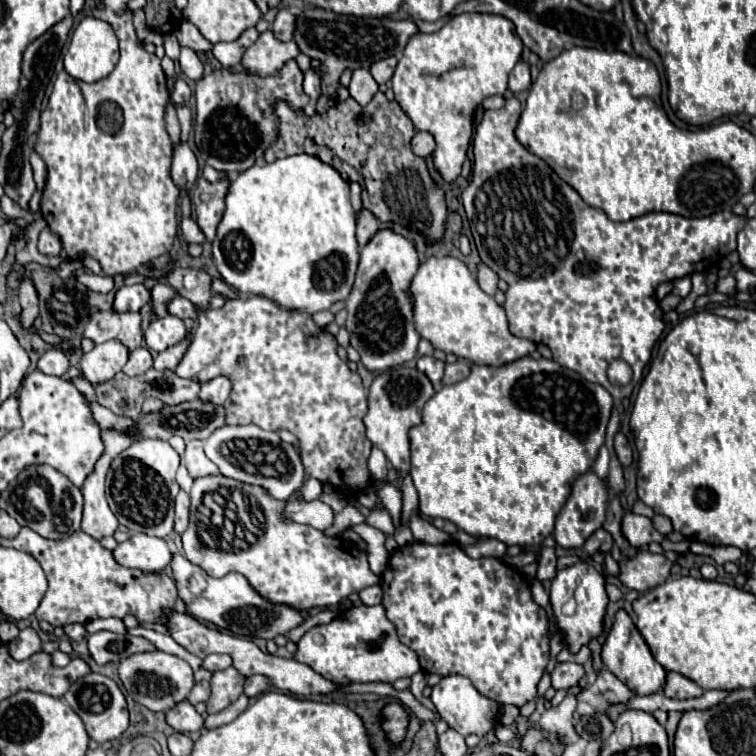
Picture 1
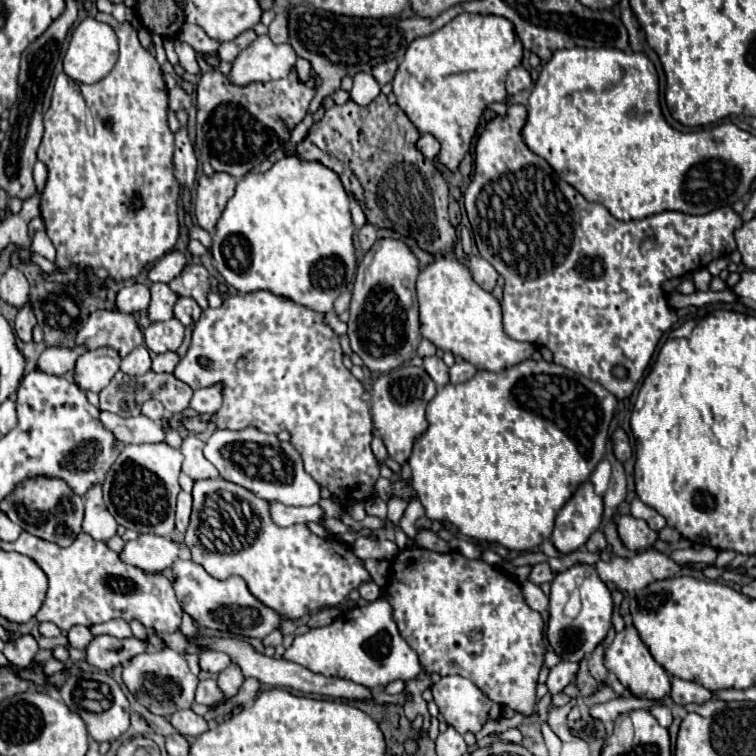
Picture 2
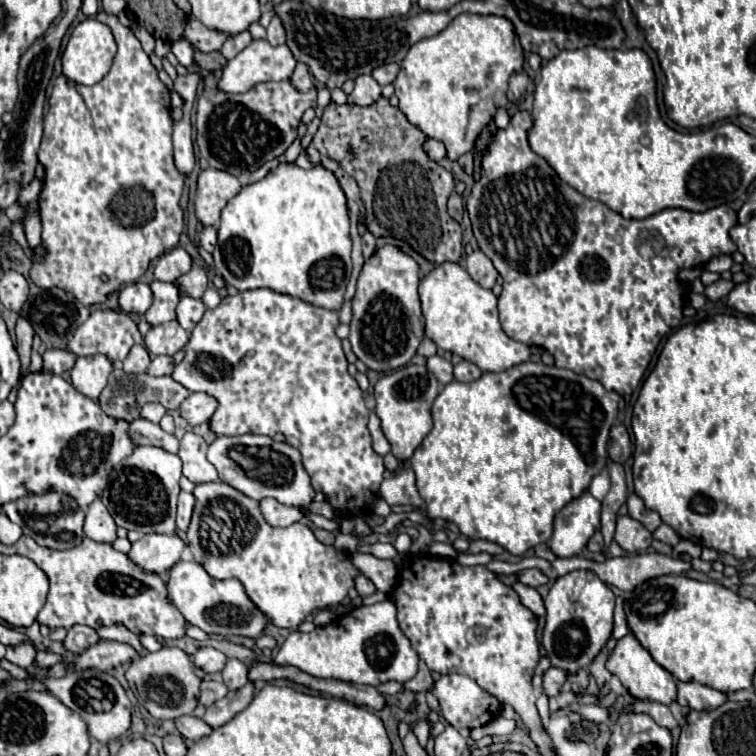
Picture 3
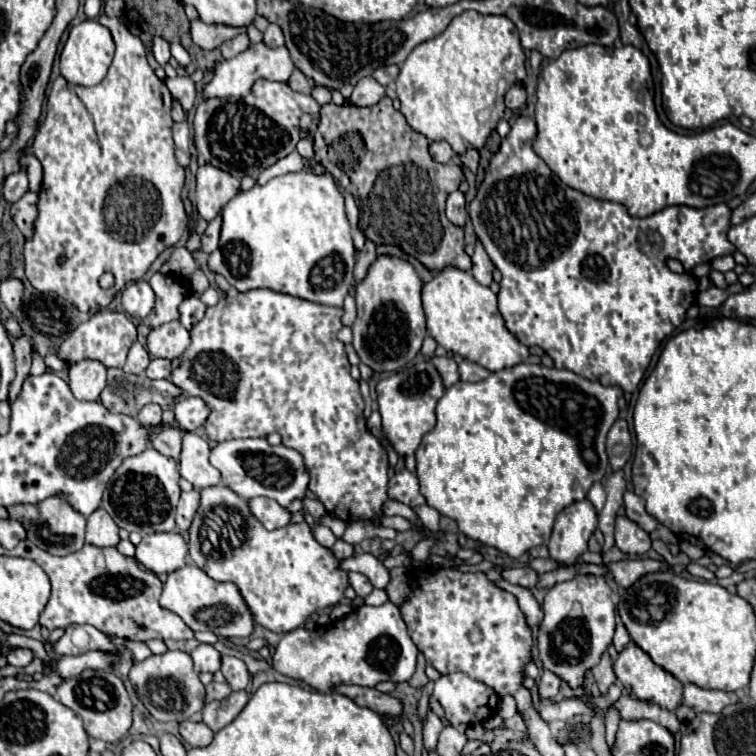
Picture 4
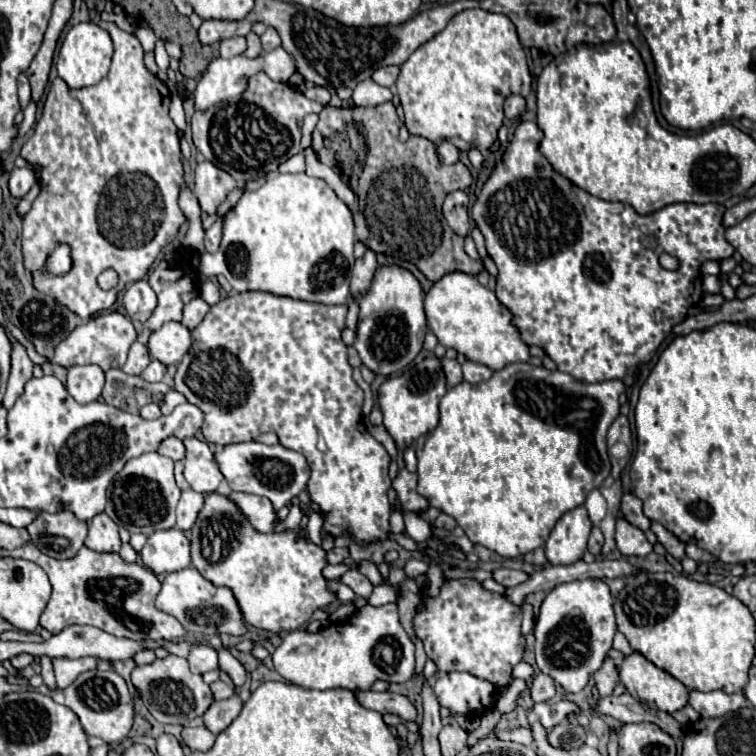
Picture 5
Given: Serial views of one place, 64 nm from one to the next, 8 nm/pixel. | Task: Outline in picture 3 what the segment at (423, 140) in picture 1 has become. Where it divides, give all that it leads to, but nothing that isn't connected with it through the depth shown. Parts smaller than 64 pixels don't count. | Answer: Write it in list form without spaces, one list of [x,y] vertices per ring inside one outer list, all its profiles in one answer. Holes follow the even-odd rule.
[[[426,138],[426,140],[424,140],[424,150],[426,150],[426,154],[428,154],[428,158],[430,158],[430,160],[440,162],[442,158],[446,158],[444,144],[442,144],[442,142],[438,142],[438,140],[434,140],[434,138]]]

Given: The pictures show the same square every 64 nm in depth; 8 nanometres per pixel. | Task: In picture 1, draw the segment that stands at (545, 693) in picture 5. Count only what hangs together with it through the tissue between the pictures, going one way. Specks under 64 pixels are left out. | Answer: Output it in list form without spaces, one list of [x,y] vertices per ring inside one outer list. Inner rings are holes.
[[[564,662],[564,664],[558,664],[552,672],[552,686],[556,690],[564,688],[574,688],[578,684],[578,680],[584,676],[584,668],[580,664],[574,664],[574,662]]]

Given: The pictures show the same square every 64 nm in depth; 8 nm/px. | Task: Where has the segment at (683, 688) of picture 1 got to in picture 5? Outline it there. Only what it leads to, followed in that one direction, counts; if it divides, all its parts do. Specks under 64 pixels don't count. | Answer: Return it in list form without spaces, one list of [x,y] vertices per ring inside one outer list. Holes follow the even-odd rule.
[[[690,690],[688,694],[688,704],[706,718],[716,718],[716,716],[724,716],[732,710],[738,710],[746,704],[746,698],[736,692],[736,694],[726,694],[722,690],[714,690],[714,692],[696,692]]]

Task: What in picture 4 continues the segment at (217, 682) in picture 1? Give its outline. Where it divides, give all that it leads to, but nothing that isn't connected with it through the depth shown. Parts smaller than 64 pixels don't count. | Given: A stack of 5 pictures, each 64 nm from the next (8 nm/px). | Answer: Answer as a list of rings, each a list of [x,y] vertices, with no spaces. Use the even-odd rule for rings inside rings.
[[[222,656],[222,674],[232,690],[242,690],[250,682],[250,672],[240,658]]]

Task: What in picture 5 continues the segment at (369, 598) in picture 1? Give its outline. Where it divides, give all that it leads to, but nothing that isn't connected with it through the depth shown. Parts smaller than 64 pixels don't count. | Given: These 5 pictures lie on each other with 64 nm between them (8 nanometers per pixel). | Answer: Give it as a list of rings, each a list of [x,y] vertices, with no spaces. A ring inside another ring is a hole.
[[[348,570],[340,580],[344,584],[348,584],[356,592],[356,596],[362,596],[362,598],[368,598],[372,594],[372,590],[374,590],[372,582],[364,574],[360,574],[358,570]]]

